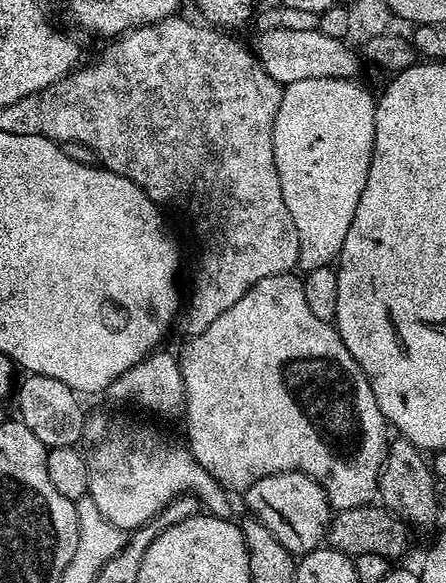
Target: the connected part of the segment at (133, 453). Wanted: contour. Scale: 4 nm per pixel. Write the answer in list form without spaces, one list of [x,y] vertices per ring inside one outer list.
[[[95,413],[92,417],[90,414],[83,427],[82,444],[87,445],[89,496],[97,511],[101,511],[109,523],[134,531],[154,522],[160,511],[175,498],[193,495],[208,514],[230,518],[231,505],[223,486],[215,482],[201,463],[197,463],[190,448],[179,441],[166,437],[151,425],[142,425],[119,413]]]

